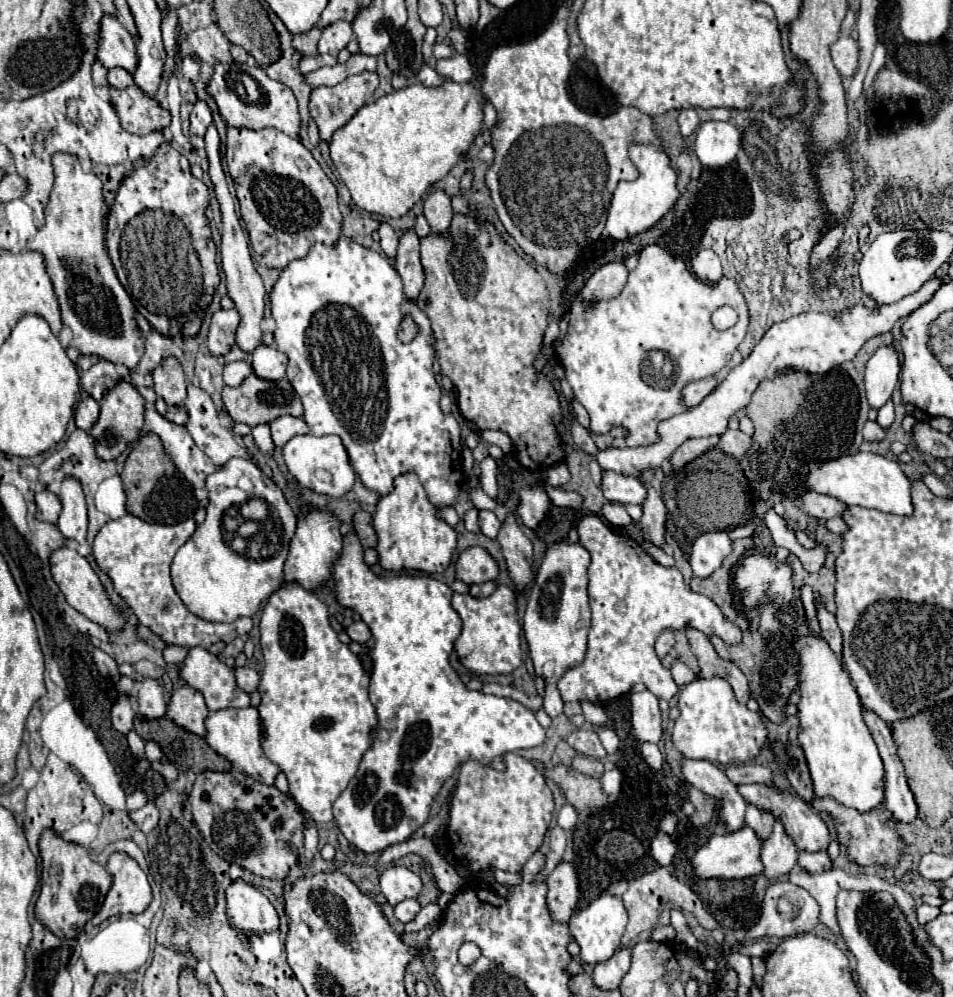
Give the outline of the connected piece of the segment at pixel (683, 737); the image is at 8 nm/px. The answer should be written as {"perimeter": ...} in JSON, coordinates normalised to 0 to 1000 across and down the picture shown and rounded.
{"perimeter":[[[730,680],[716,688],[711,698],[714,718],[705,732],[705,744],[718,760],[743,762],[758,768],[781,766],[791,762],[806,742],[804,718],[800,714],[787,714],[776,706],[768,694],[768,688],[756,680]]]}

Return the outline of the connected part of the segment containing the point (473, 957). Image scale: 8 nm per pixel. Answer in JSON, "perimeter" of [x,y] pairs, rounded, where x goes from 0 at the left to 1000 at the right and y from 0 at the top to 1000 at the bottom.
{"perimeter":[[[495,945],[487,946],[481,954],[482,963],[483,965],[487,965],[487,967],[495,967],[495,965],[498,965],[504,959],[504,952]]]}

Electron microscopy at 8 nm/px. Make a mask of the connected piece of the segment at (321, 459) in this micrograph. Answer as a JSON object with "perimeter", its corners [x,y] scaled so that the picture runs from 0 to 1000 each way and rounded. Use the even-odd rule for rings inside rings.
{"perimeter":[[[329,435],[311,437],[300,443],[296,453],[298,453],[298,463],[302,467],[302,473],[313,481],[315,487],[332,495],[357,499],[365,495],[374,483],[374,475],[367,467],[363,449],[355,437],[336,437],[336,439]]]}

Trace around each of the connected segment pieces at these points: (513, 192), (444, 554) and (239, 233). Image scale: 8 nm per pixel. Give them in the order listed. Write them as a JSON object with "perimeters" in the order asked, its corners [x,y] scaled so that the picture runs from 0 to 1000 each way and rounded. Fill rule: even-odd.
{"perimeters":[[[[590,2],[577,26],[565,36],[537,46],[524,46],[514,54],[510,64],[510,78],[506,92],[523,110],[523,124],[516,128],[516,146],[520,158],[510,175],[510,187],[514,189],[520,213],[531,233],[558,257],[565,265],[577,273],[594,275],[602,265],[609,247],[623,243],[632,237],[638,207],[646,185],[651,181],[667,179],[667,166],[659,158],[659,138],[672,138],[680,142],[688,134],[682,116],[669,108],[655,106],[640,116],[623,116],[611,112],[598,98],[596,78],[600,72],[600,60],[596,58],[598,2]]],[[[434,473],[416,477],[411,493],[399,497],[392,516],[392,530],[397,536],[395,552],[399,556],[399,566],[405,572],[430,570],[449,576],[466,574],[478,550],[476,530],[458,518],[458,508],[449,502],[449,495]]],[[[225,122],[218,126],[218,130],[214,134],[214,142],[216,142],[218,164],[220,164],[220,181],[225,185],[225,193],[227,193],[231,211],[233,211],[233,249],[231,249],[231,255],[233,255],[233,269],[235,269],[235,275],[237,275],[239,297],[246,301],[246,305],[248,305],[248,309],[250,309],[250,313],[254,317],[250,333],[248,333],[248,343],[256,353],[262,355],[275,341],[273,323],[275,323],[275,317],[277,317],[277,297],[279,297],[279,293],[277,293],[275,279],[271,277],[271,273],[267,269],[262,249],[260,249],[260,241],[258,241],[258,235],[256,235],[256,231],[252,227],[252,219],[248,215],[246,199],[239,193],[237,177],[235,177],[233,162],[231,162],[231,136],[229,136],[229,130],[227,130]]]]}

